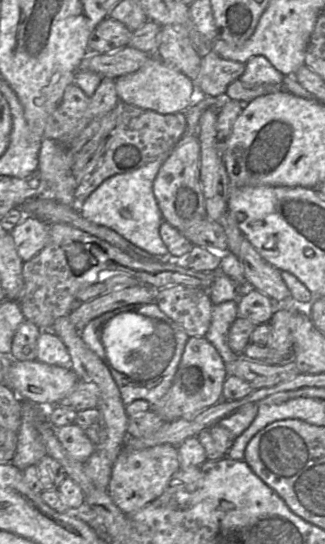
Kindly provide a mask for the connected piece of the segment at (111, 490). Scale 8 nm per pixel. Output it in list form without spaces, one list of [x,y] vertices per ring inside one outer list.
[[[124,444],[112,467],[107,491],[114,504],[123,513],[129,514],[158,498],[164,492],[170,478],[179,469],[177,446],[163,444],[133,450],[126,448]]]

